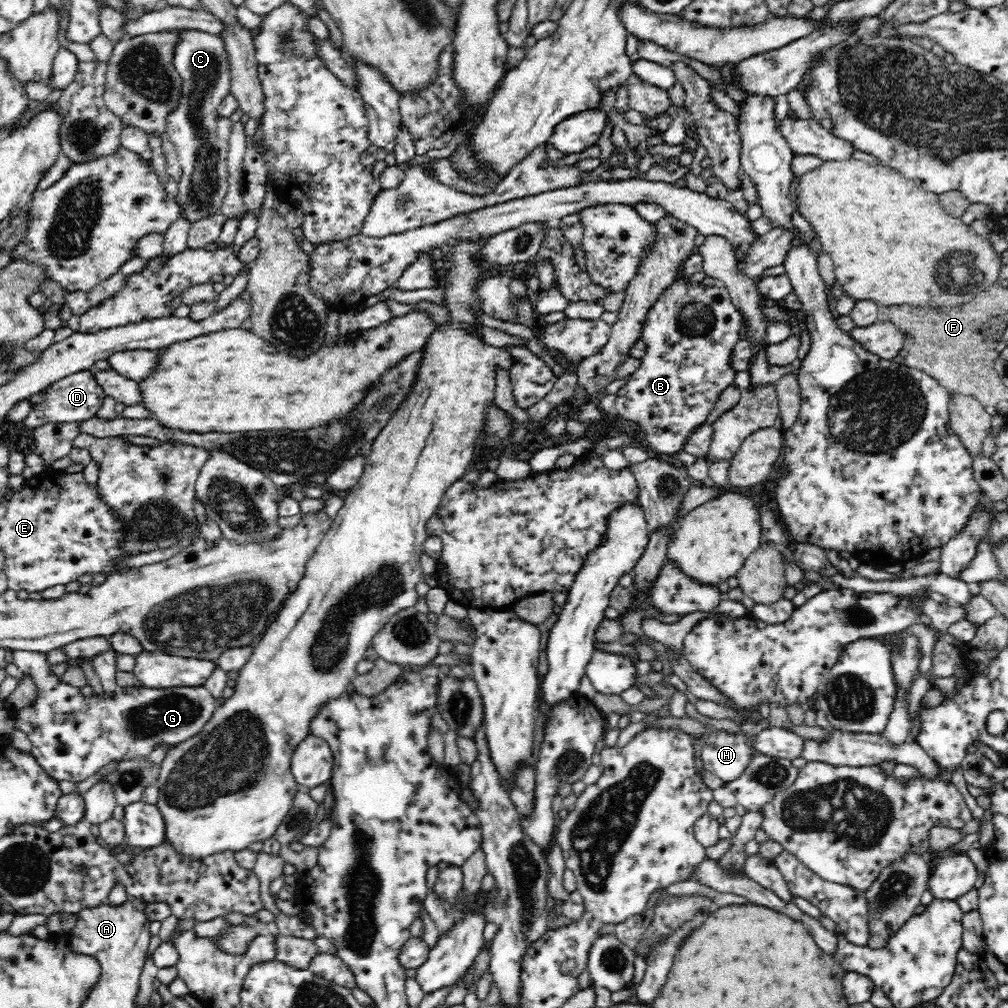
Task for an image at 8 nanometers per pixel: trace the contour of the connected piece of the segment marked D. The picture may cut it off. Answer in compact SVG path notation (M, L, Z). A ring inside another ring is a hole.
M88 371L72 373L66 378L61 378L47 386L31 400L31 408L22 425L28 430L36 430L47 424L78 423L94 416L104 402L104 395L100 387L90 378Z

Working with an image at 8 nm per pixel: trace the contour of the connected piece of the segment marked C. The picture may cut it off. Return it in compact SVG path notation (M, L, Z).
M187 30L176 54L176 69L182 75L181 103L169 116L166 135L176 145L180 168L176 202L183 222L192 226L204 219L222 215L222 204L229 191L228 139L231 121L216 115L222 98L229 92L230 73L219 37Z

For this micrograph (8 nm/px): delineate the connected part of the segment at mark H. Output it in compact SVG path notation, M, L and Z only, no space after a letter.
M718 731L715 735L709 736L702 748L700 759L704 762L704 769L722 779L724 782L731 782L741 776L749 762L753 752L749 746L750 740L743 734L734 735L726 731Z

